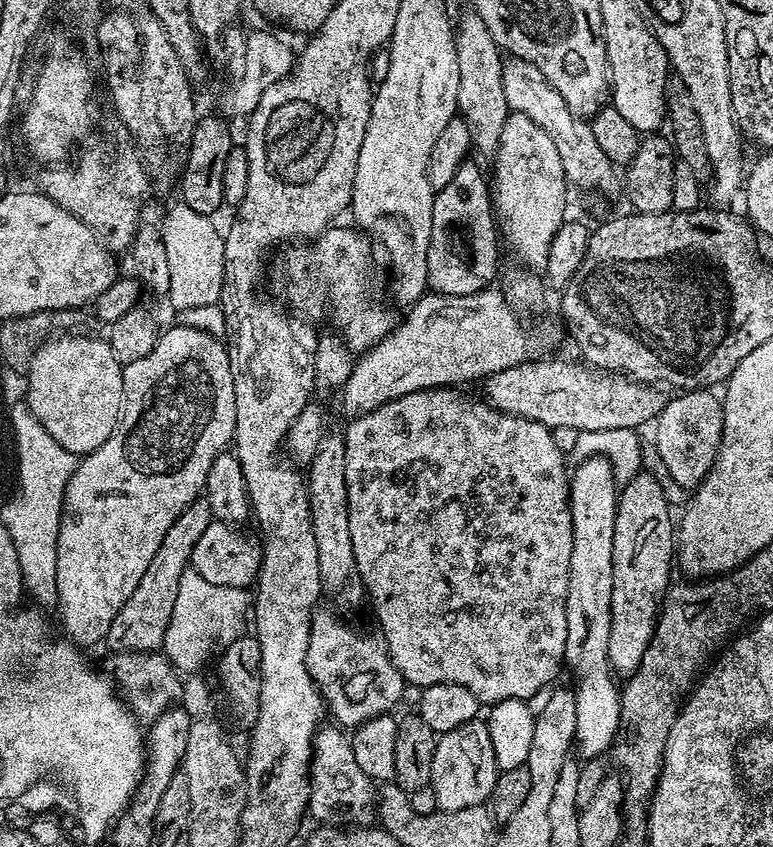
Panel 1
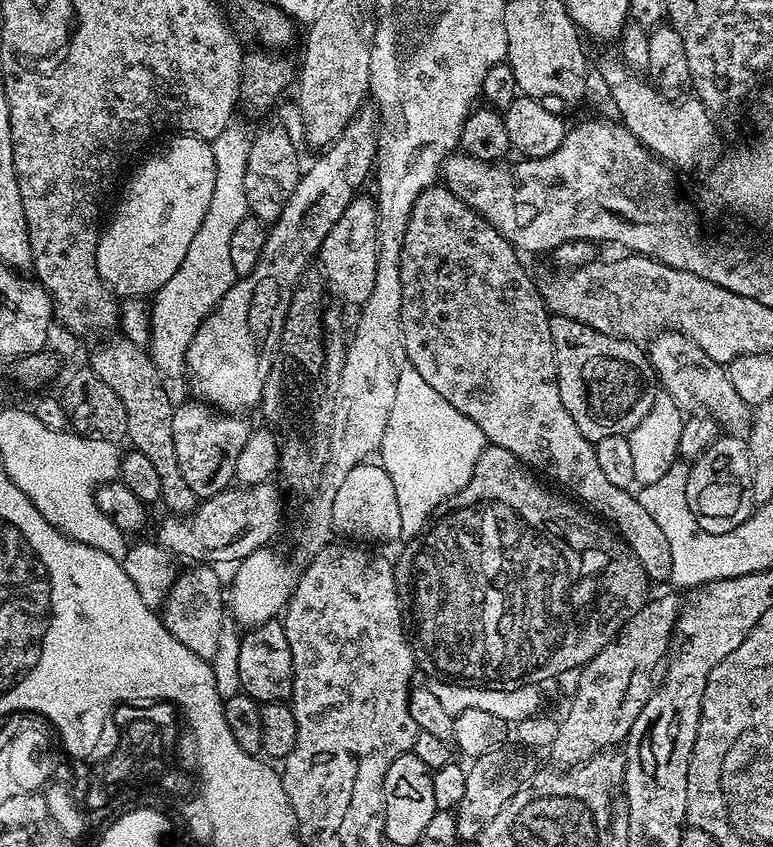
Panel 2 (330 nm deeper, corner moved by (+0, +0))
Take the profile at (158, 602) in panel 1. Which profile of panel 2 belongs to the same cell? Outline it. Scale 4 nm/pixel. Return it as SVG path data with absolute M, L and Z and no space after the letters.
M191 402L173 407L172 425L174 426L174 450L178 454L178 470L182 470L182 478L186 480L186 486L194 490L198 498L207 498L224 491L233 483L236 475L236 463L238 454L242 454L242 446L246 446L246 438L250 431L250 425L240 414L229 414L219 411L203 402Z

